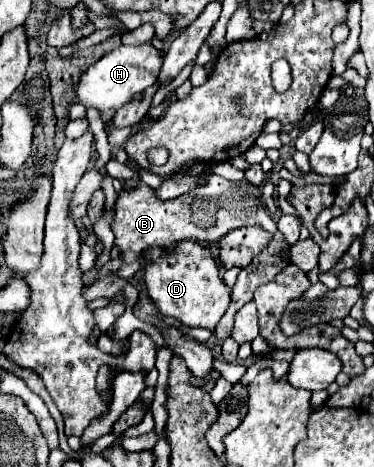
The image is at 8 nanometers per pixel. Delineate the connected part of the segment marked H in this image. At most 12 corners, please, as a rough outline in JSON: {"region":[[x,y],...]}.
{"region":[[120,46],[80,76],[76,102],[120,110],[156,82],[162,56]]}

